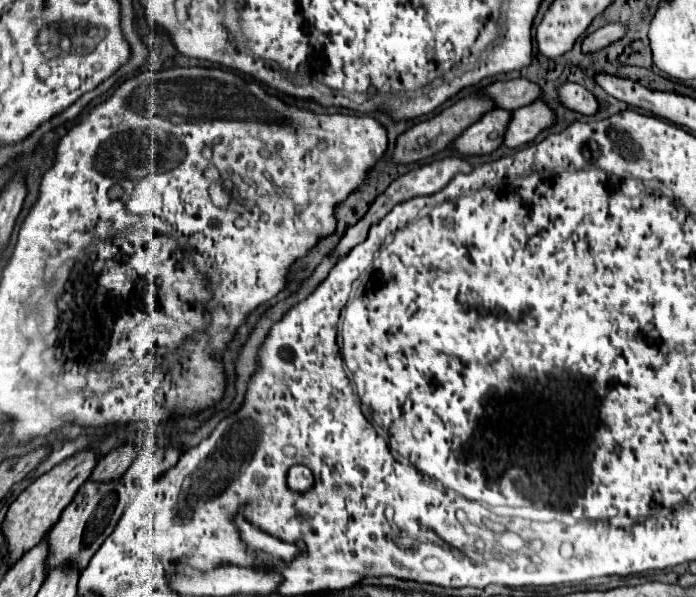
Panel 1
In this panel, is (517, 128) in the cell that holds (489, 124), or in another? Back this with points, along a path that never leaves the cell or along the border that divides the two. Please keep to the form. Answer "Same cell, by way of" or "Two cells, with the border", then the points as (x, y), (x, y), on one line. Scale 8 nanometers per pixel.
Two cells, with the border (502, 144), (505, 135), (505, 130), (508, 121), (511, 117), (511, 112)

